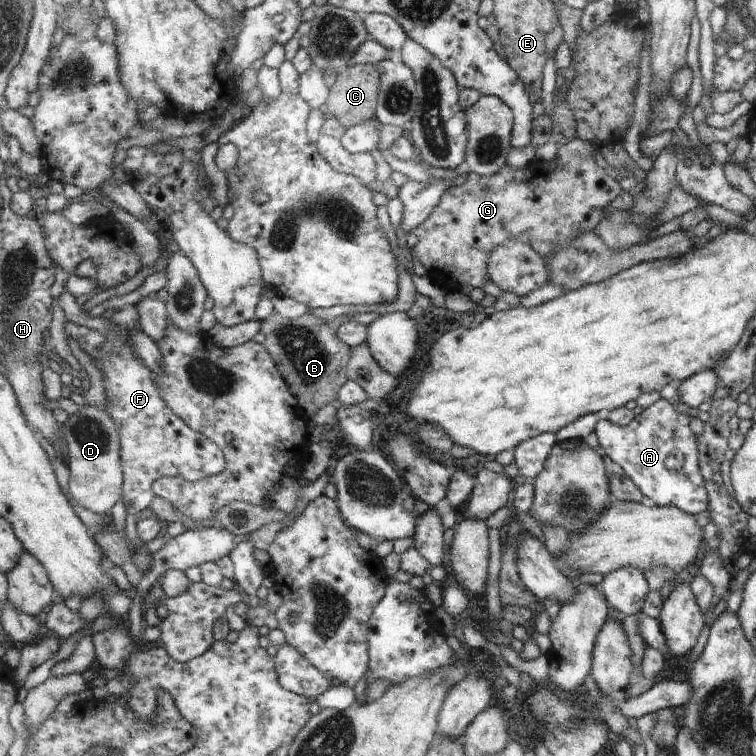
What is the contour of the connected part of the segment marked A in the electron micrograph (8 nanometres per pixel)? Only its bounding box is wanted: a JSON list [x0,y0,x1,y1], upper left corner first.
[595,399,709,515]

